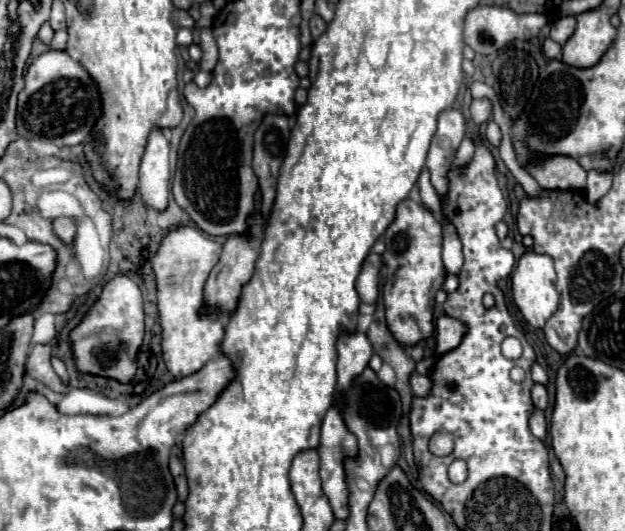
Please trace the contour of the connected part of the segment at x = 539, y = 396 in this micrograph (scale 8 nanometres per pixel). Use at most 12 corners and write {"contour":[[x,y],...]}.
{"contour":[[543,384],[531,390],[533,404],[541,410],[547,408],[547,390]]}

